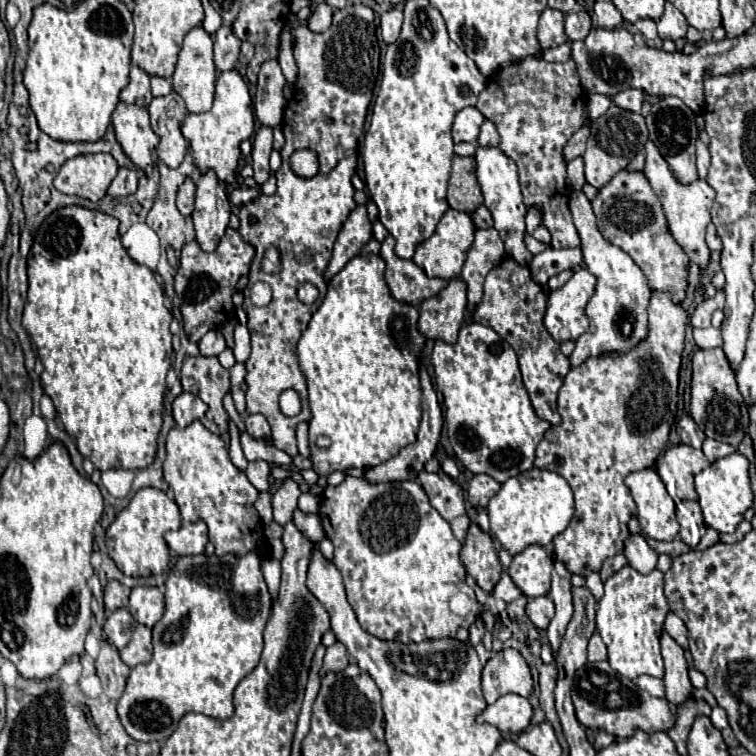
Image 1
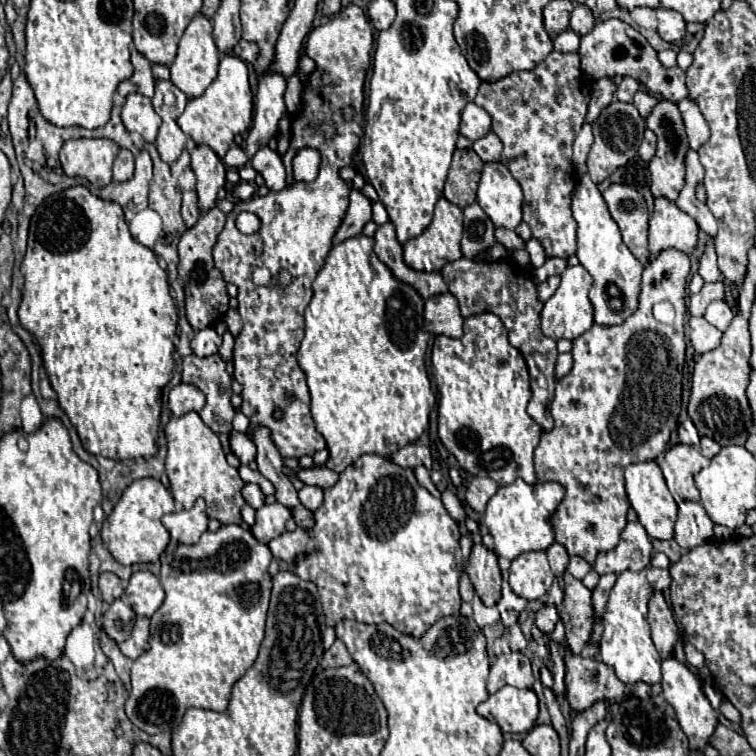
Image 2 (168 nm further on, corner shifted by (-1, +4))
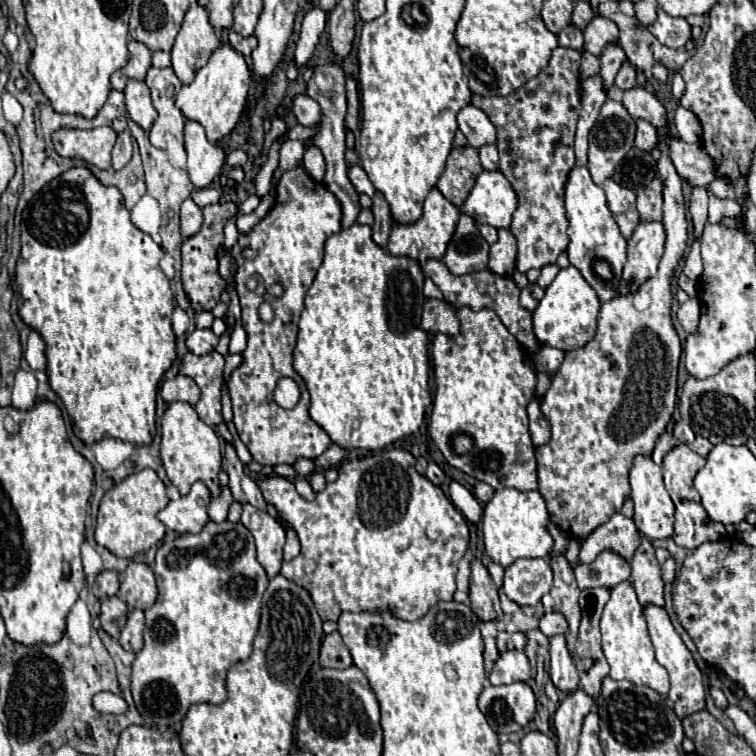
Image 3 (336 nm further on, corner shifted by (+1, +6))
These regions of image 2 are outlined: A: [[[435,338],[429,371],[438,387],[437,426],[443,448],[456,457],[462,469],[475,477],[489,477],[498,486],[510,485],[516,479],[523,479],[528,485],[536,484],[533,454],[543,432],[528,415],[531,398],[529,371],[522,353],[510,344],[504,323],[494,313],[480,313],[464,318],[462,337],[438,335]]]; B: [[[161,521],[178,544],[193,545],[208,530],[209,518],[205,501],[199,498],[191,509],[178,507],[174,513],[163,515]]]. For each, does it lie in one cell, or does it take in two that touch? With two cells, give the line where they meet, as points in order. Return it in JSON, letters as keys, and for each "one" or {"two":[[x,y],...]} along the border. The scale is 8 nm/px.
{"A":"one","B":"one"}

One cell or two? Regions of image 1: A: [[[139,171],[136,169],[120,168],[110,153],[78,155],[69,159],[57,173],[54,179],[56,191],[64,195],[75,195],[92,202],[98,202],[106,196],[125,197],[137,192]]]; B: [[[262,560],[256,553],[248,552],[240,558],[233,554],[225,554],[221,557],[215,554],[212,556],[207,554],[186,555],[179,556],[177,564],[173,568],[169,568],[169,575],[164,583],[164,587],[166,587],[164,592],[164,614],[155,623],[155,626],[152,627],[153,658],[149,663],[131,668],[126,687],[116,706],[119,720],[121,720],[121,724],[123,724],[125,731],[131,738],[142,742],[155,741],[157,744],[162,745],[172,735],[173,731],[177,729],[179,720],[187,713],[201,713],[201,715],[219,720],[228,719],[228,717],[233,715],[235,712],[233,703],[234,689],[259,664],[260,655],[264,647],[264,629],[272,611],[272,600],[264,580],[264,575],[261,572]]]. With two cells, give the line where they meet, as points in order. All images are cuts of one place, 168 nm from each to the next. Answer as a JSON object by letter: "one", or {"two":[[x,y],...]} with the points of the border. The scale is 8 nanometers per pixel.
{"A":{"two":[[120,168],[108,185],[106,195]]},"B":"one"}

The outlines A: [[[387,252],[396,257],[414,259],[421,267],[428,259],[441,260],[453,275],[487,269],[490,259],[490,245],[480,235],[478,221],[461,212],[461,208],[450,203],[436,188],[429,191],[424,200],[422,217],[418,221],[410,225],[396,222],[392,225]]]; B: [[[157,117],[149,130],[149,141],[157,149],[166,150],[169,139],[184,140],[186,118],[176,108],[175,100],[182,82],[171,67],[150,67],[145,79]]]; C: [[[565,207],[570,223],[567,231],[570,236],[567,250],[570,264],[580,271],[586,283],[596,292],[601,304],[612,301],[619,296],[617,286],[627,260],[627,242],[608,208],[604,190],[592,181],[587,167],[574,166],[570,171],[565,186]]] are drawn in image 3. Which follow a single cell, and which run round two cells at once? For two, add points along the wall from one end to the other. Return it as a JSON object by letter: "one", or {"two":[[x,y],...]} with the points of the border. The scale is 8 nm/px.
{"A":{"two":[[461,212],[452,236],[441,260]]},"B":"one","C":"one"}

